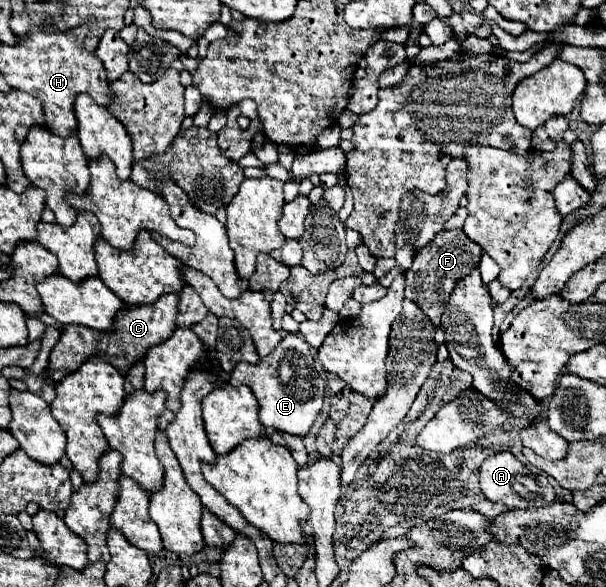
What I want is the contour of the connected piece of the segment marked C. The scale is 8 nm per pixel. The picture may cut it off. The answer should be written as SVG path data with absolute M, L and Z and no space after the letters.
M163 295L151 305L133 305L127 307L117 319L115 319L115 329L111 333L101 333L89 327L79 327L79 325L67 325L51 349L49 355L49 365L47 365L47 375L45 381L51 385L57 385L61 377L67 377L69 373L77 371L87 359L97 357L101 361L107 361L113 365L121 375L127 375L127 367L133 367L139 359L147 355L147 349L159 345L161 341L167 341L173 331L175 331L175 319L177 319L177 305L179 305L179 295Z

